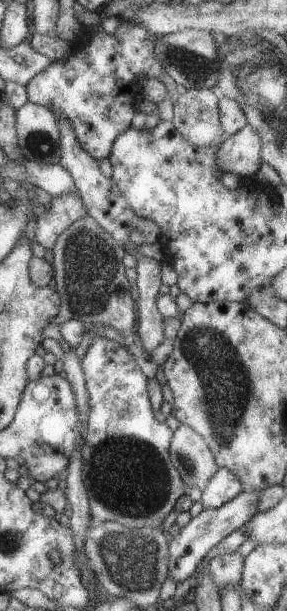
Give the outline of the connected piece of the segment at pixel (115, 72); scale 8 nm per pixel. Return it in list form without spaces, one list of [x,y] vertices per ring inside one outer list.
[[[120,22],[117,29],[114,33],[107,33],[101,25],[95,32],[89,32],[86,28],[83,29],[85,34],[78,35],[80,38],[76,39],[72,51],[68,56],[67,60],[64,61],[53,61],[52,65],[46,67],[45,70],[42,70],[40,73],[37,73],[26,85],[27,89],[27,101],[30,103],[35,103],[45,108],[51,109],[55,114],[59,114],[59,117],[66,118],[70,121],[72,129],[76,134],[78,143],[80,143],[81,148],[84,151],[87,151],[96,161],[103,160],[108,158],[111,152],[112,144],[119,134],[124,130],[131,127],[131,121],[134,113],[136,113],[136,108],[134,104],[139,100],[140,92],[138,86],[138,79],[142,77],[154,77],[154,79],[160,80],[162,75],[166,75],[166,68],[159,62],[159,59],[156,59],[155,56],[155,45],[158,43],[158,40],[162,36],[157,36],[155,33],[152,33],[149,29],[146,29],[144,26],[139,26],[138,24],[129,24],[128,22]]]

